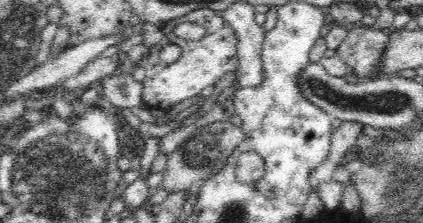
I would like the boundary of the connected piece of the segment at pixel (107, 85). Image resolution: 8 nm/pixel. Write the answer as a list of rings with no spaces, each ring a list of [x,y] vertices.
[[[116,74],[105,77],[99,85],[103,87],[103,102],[115,113],[123,108],[144,108],[143,84],[132,74]]]

